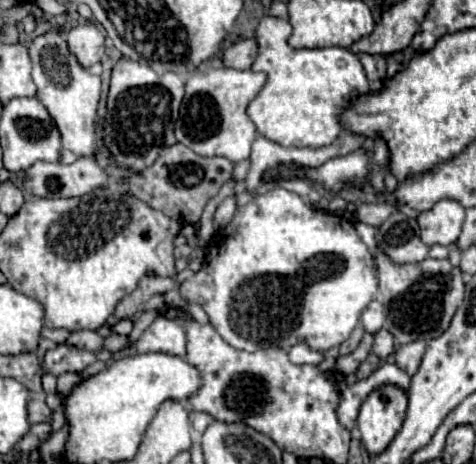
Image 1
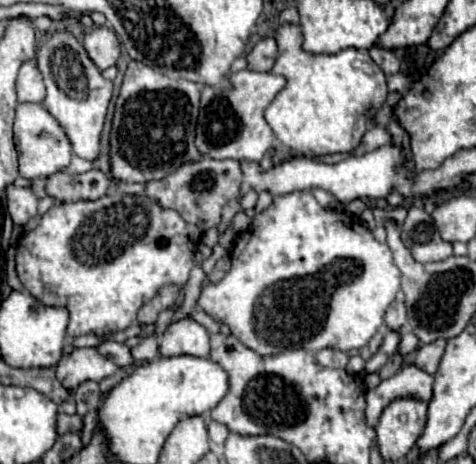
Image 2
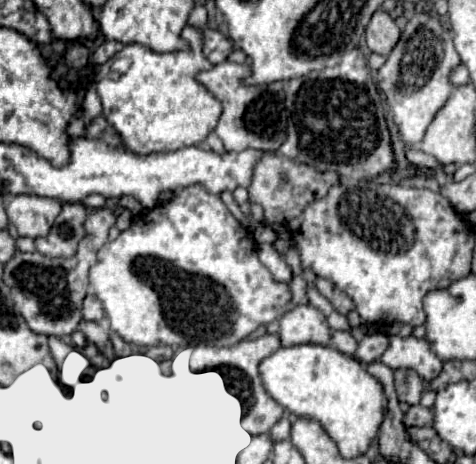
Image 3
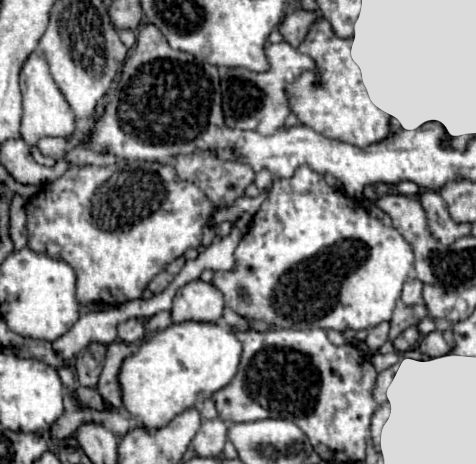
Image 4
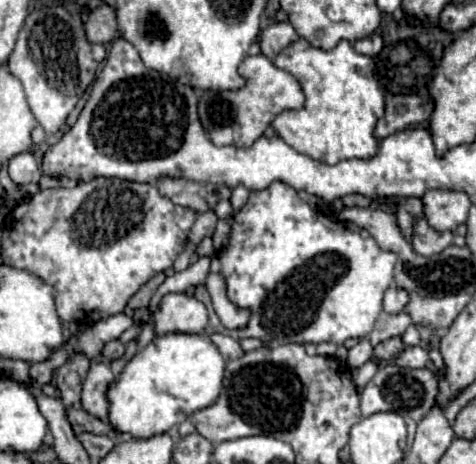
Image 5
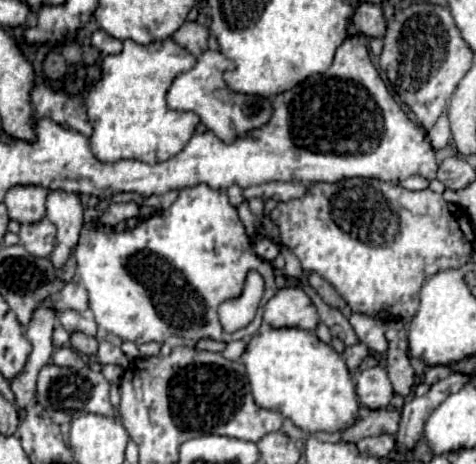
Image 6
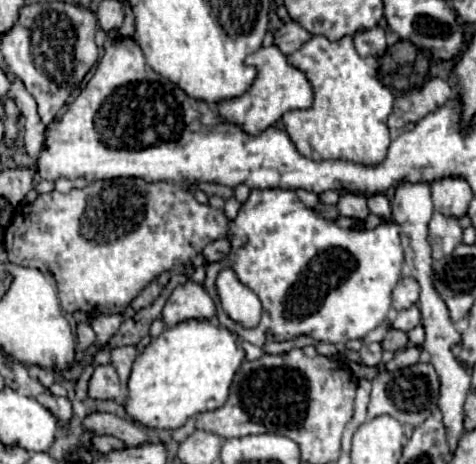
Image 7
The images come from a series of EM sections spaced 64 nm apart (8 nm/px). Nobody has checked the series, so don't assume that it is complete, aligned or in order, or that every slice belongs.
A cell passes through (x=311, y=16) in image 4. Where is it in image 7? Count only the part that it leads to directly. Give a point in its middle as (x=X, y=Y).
(x=291, y=37)

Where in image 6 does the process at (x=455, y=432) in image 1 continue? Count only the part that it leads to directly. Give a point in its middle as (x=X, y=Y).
(x=4, y=413)

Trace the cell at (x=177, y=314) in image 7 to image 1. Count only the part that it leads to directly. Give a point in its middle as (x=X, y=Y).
(x=165, y=335)

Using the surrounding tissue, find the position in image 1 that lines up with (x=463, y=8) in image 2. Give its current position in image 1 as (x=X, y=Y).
(x=452, y=7)

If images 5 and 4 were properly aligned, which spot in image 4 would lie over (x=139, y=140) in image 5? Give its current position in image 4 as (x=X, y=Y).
(x=165, y=122)

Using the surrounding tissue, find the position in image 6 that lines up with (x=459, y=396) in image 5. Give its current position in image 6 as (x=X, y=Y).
(x=16, y=396)

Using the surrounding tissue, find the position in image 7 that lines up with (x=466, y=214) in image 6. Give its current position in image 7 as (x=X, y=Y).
(x=9, y=214)

